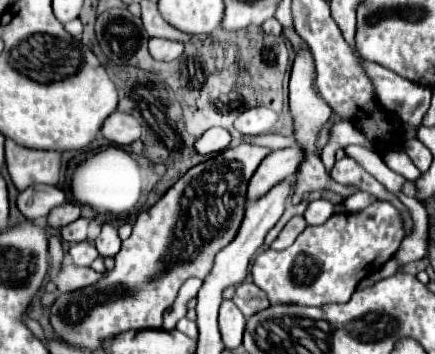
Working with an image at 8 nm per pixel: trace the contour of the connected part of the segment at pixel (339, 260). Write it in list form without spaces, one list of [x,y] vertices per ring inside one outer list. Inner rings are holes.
[[[376,200],[358,214],[334,214],[320,226],[306,226],[296,242],[278,252],[272,248],[256,254],[252,264],[252,282],[266,292],[270,306],[300,304],[326,306],[348,302],[358,282],[388,262],[406,236],[402,218],[390,202]]]

